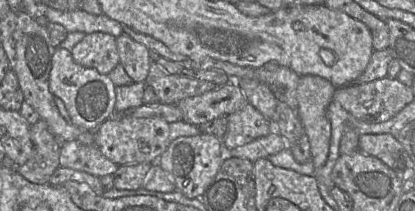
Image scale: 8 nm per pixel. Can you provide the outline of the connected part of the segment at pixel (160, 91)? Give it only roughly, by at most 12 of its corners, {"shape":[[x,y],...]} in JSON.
{"shape":[[153,60],[145,84],[160,104],[214,90],[218,85],[171,75]]}

